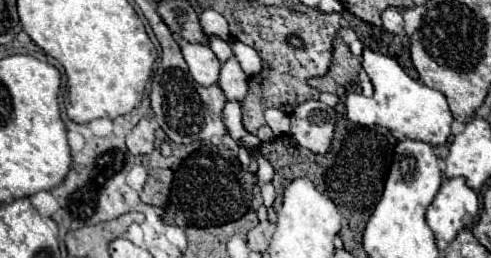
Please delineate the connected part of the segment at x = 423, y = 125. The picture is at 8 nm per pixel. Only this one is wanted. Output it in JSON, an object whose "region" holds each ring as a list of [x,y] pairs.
{"region":[[[364,50],[362,68],[374,84],[374,96],[366,98],[354,92],[346,96],[346,112],[354,124],[378,124],[392,132],[400,132],[410,140],[420,140],[432,146],[444,146],[450,140],[450,126],[454,118],[442,92],[410,78],[394,58],[372,50]]]}

